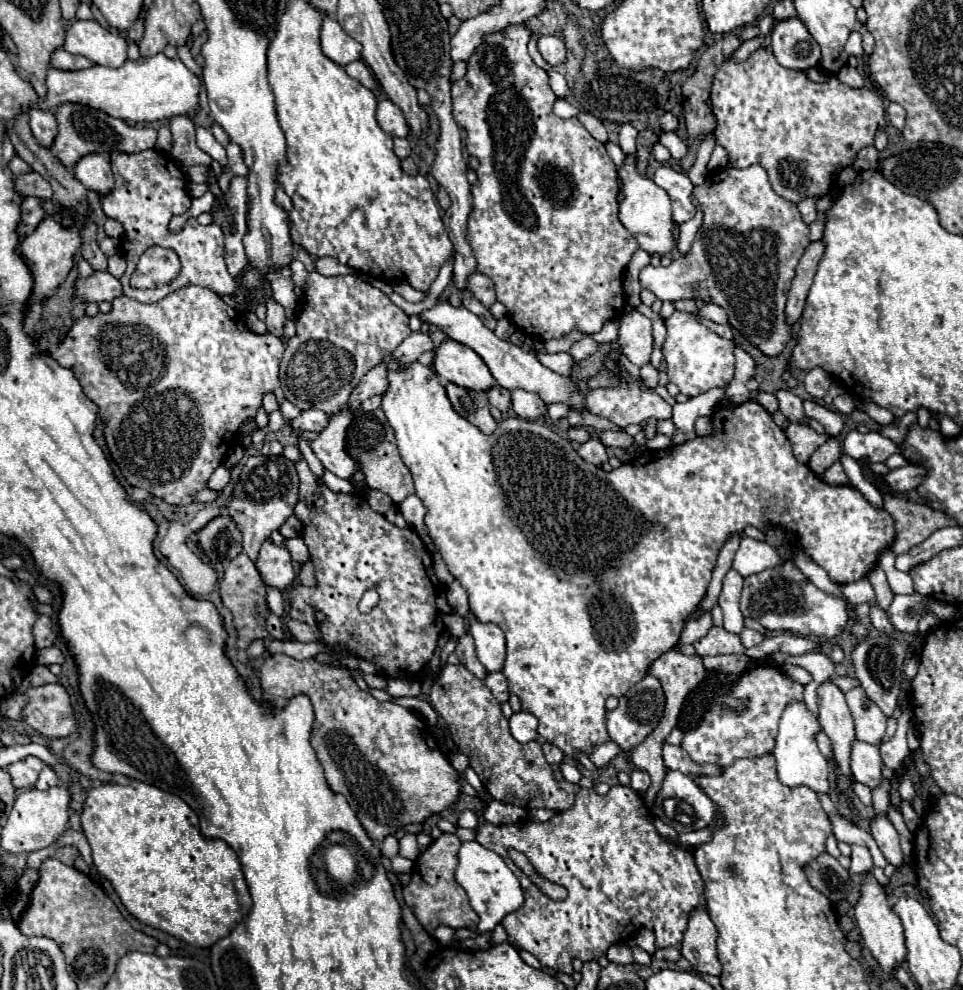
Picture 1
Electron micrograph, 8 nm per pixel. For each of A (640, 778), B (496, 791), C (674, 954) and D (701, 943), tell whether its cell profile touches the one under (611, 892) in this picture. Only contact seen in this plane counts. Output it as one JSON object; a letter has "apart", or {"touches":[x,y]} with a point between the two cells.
{"A":{"touches":[635,790]},"B":{"touches":[573,804]},"C":{"touches":[667,946]},"D":{"touches":[687,922]}}

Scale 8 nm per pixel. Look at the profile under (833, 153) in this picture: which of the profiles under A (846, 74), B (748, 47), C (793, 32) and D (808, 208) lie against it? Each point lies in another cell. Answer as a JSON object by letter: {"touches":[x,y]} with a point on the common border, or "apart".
{"A":{"touches":[847,84]},"B":{"touches":[749,54]},"C":{"touches":[783,65]},"D":{"touches":[807,197]}}

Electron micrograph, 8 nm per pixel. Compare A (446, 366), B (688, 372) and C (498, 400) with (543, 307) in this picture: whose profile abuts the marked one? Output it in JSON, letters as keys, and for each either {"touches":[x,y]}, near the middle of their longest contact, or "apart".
{"A":"apart","B":"apart","C":"apart"}

